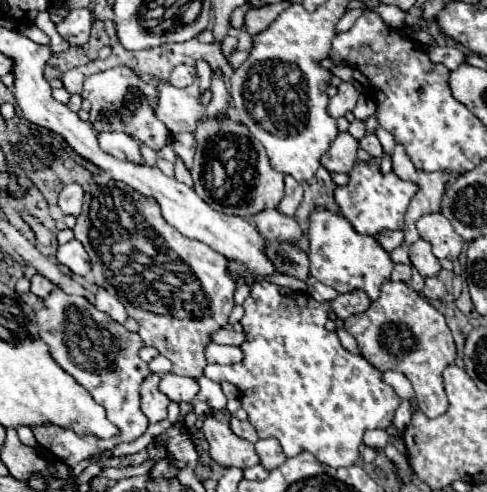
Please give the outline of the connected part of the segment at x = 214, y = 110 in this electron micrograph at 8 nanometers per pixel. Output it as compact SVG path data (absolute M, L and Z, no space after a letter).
M213 73L213 79L211 79L211 91L213 91L213 99L211 103L207 105L207 115L209 117L217 117L219 113L227 113L227 89L223 85L223 79L221 75Z

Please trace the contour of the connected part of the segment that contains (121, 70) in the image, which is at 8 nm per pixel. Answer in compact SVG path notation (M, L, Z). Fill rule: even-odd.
M113 67L91 75L83 85L81 97L91 101L89 121L97 131L125 131L155 151L169 141L169 129L153 115L153 107L157 107L157 89L143 83L129 67ZM135 93L139 93L139 97L135 97Z

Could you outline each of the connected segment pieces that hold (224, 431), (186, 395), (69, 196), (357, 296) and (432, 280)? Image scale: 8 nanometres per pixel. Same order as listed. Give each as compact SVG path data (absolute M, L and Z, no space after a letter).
M209 417L203 421L203 435L209 443L209 457L217 465L247 469L259 463L253 443L235 435L229 423L219 417Z
M167 373L163 379L161 379L161 391L171 399L171 401L193 401L199 393L199 385L195 379L191 377L179 377L179 375L173 375L173 373Z
M77 183L65 185L63 191L59 193L59 207L63 213L67 215L79 215L81 207L83 207L83 189Z
M361 289L351 291L351 293L337 295L337 297L331 301L331 309L337 313L339 319L347 319L349 315L363 313L363 311L369 309L369 305L371 305L371 299L369 299L367 293L361 291Z
M429 277L425 279L425 289L423 289L423 295L429 299L429 301L437 301L437 299L443 299L445 297L445 285L437 279L437 277Z

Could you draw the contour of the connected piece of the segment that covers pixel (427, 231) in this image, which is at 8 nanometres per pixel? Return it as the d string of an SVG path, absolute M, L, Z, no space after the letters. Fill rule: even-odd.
M429 213L423 215L417 221L417 229L421 239L429 241L433 245L433 255L437 259L457 259L463 249L463 239L453 231L449 219L445 219L441 213Z

